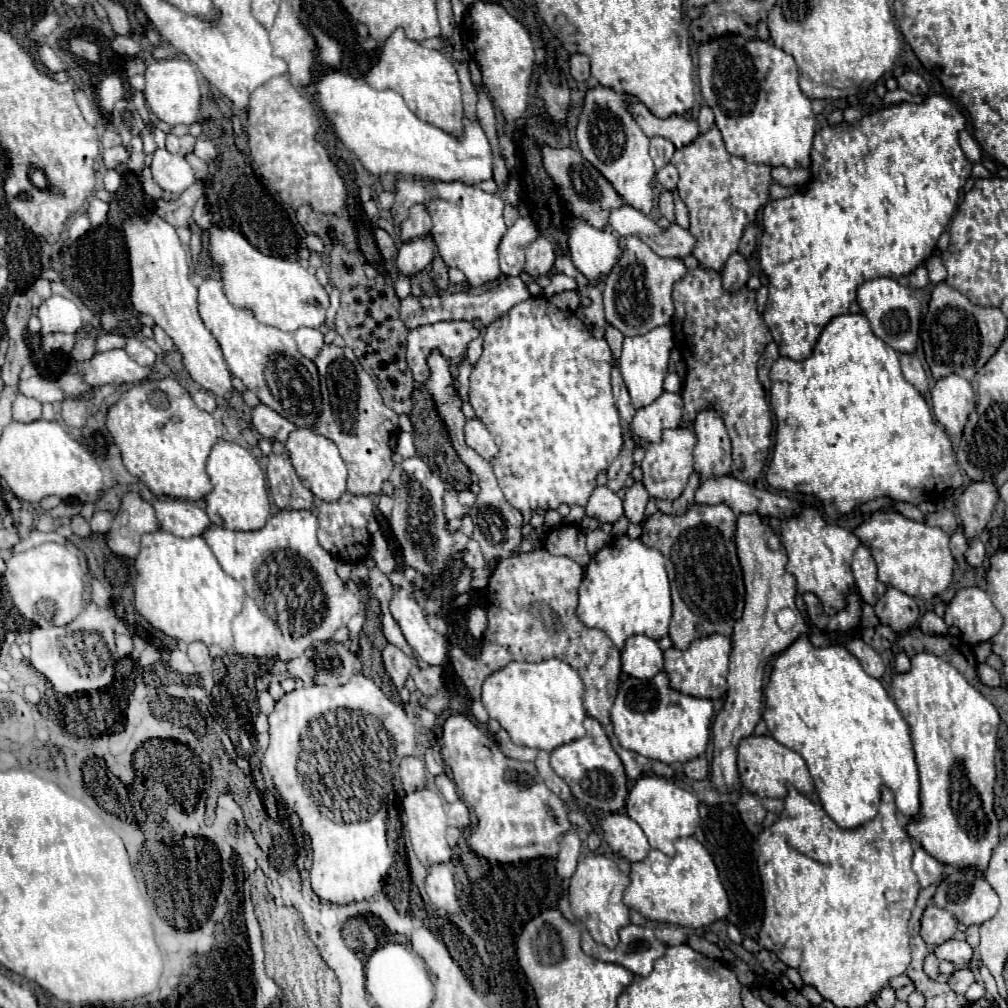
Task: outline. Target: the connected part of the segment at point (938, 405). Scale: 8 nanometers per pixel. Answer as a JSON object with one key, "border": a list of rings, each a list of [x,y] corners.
{"border":[[[957,374],[937,380],[931,388],[933,416],[949,436],[959,438],[969,414],[975,410],[975,392],[967,380]]]}

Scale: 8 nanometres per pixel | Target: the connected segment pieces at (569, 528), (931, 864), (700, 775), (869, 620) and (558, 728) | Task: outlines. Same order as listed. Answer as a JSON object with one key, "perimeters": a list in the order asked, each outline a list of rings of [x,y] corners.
{"perimeters":[[[[563,524],[561,528],[549,530],[547,540],[545,540],[545,548],[551,554],[567,556],[567,558],[571,558],[573,562],[577,562],[581,566],[587,566],[589,560],[591,560],[589,552],[585,550],[583,530],[579,526],[573,526],[573,524]]],[[[921,846],[915,850],[915,856],[913,856],[913,872],[917,874],[917,880],[923,888],[935,884],[941,876],[941,864],[931,856],[927,854]]],[[[703,756],[687,762],[683,766],[683,770],[685,770],[685,776],[691,778],[691,780],[705,780],[709,776],[709,764],[707,764],[707,760]]],[[[863,604],[863,618],[861,618],[861,626],[863,626],[863,628],[873,628],[873,626],[877,626],[877,624],[879,624],[879,618],[875,616],[873,608],[867,606],[867,604]]],[[[553,658],[537,664],[511,662],[499,672],[493,672],[483,684],[481,702],[489,718],[497,720],[515,744],[551,752],[585,736],[583,720],[587,714],[581,696],[583,682],[579,672],[567,662]]]]}

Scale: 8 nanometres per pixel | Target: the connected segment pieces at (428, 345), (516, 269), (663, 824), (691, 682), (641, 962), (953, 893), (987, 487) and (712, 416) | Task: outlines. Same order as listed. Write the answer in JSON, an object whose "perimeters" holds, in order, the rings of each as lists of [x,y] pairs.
{"perimeters":[[[[459,320],[459,322],[435,322],[435,324],[421,326],[421,328],[413,330],[413,332],[409,332],[409,336],[407,336],[407,364],[409,364],[411,372],[413,372],[415,382],[419,382],[419,384],[427,382],[427,376],[431,376],[431,370],[427,368],[427,356],[431,356],[433,350],[439,350],[441,356],[449,358],[451,376],[455,380],[455,390],[457,390],[459,388],[459,382],[457,382],[459,364],[467,356],[469,342],[475,340],[477,336],[479,336],[479,328],[475,328],[473,322],[465,322],[465,320]]],[[[531,216],[517,218],[499,244],[499,266],[507,276],[521,276],[525,264],[525,248],[539,236],[539,228]]],[[[643,776],[635,782],[635,786],[629,792],[627,798],[627,816],[633,818],[641,830],[645,832],[649,846],[655,850],[661,850],[667,856],[675,856],[675,840],[683,836],[693,836],[697,824],[699,824],[699,800],[695,794],[667,782],[661,776]]],[[[711,634],[707,638],[695,640],[687,650],[669,648],[665,650],[665,672],[669,674],[671,688],[707,700],[725,698],[727,694],[727,664],[731,652],[731,638],[721,634]]],[[[627,924],[619,930],[619,944],[615,950],[603,948],[593,942],[587,930],[583,930],[581,948],[591,958],[625,966],[637,976],[649,976],[655,960],[665,956],[667,944],[655,936],[655,930],[651,926]]],[[[949,868],[945,880],[939,884],[939,888],[935,892],[933,902],[939,908],[949,910],[965,926],[983,924],[983,922],[991,920],[999,908],[999,896],[991,888],[991,884],[987,884],[985,876],[979,874],[975,868],[965,868],[965,870],[963,868]]],[[[971,482],[971,486],[965,488],[957,502],[957,508],[969,542],[975,540],[985,530],[997,500],[999,492],[993,482]]],[[[705,408],[697,414],[693,422],[693,430],[697,434],[697,446],[695,446],[695,470],[701,474],[701,480],[709,476],[725,476],[731,472],[731,440],[727,434],[727,428],[723,424],[723,418],[715,408]]]]}

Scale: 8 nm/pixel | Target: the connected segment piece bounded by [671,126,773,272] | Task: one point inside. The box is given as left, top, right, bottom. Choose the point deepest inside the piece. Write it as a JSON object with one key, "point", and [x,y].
{"point":[722,192]}

